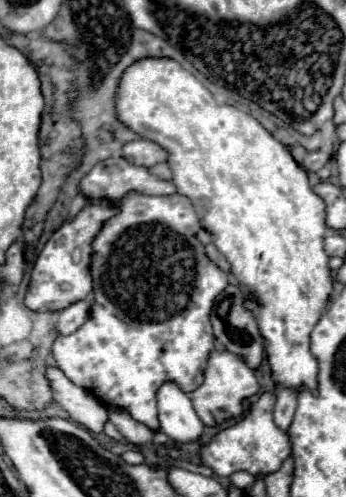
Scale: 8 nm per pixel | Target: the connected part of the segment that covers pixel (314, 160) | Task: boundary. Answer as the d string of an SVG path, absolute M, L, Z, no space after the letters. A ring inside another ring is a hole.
M312 151L312 153L306 155L302 167L308 169L308 171L318 171L318 169L322 169L328 161L330 161L330 155L328 155L328 153L324 153L324 151Z

